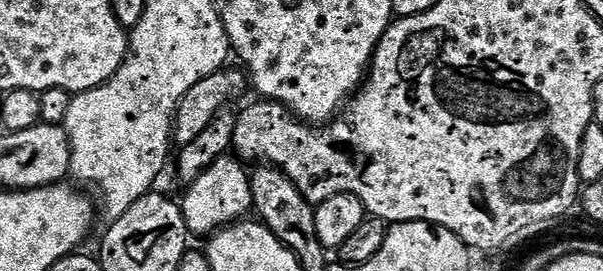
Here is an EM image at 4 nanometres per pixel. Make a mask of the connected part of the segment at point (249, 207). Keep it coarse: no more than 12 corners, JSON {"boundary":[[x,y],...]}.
{"boundary":[[220,155],[180,196],[190,236],[253,211],[250,172]]}

